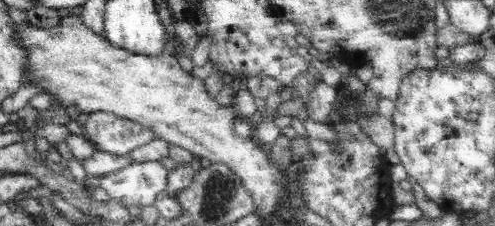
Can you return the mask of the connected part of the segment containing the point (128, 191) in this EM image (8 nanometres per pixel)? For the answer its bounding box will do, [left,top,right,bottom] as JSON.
[100,161,169,207]

